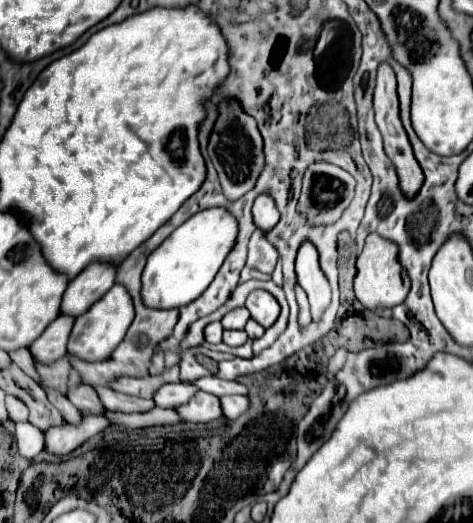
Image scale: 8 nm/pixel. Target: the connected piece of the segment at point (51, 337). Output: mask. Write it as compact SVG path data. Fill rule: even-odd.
M59 313L59 317L47 325L47 331L43 331L43 335L39 335L39 339L35 339L35 343L29 347L31 355L41 363L53 363L63 357L67 353L67 339L73 323L75 317Z

